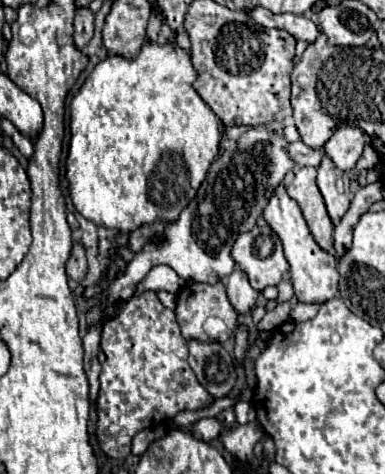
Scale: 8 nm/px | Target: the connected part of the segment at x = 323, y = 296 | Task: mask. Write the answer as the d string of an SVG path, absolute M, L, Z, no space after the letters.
M284 185L276 189L276 195L270 197L268 207L264 211L264 219L272 227L272 231L282 239L284 243L284 255L290 263L290 279L294 285L294 293L302 303L324 303L330 301L338 295L338 267L336 267L336 257L330 255L328 251L320 249L318 243L314 241L302 211L294 199L286 195Z

